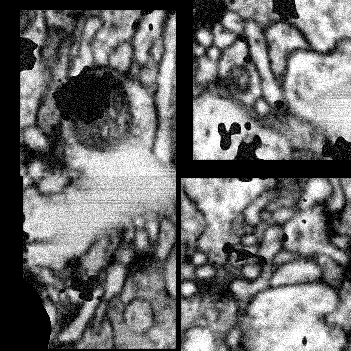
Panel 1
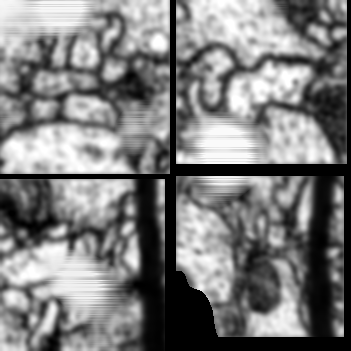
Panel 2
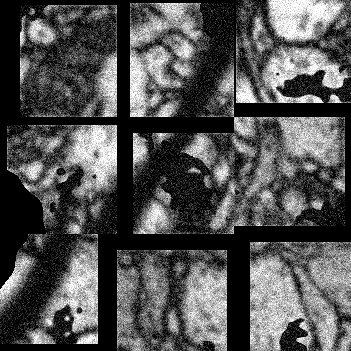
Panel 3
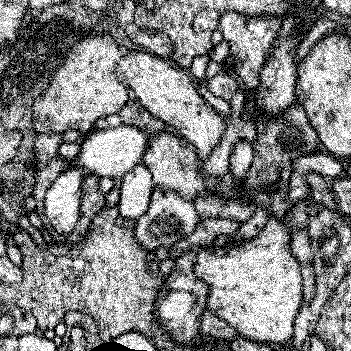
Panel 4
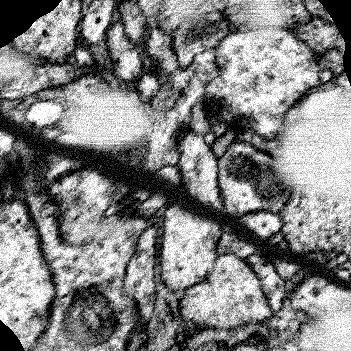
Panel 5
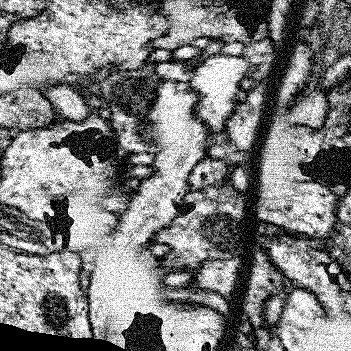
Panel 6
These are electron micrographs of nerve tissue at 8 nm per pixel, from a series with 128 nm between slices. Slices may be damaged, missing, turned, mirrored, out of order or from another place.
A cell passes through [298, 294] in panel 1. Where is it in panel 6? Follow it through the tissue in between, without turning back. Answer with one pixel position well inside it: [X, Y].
[40, 167]

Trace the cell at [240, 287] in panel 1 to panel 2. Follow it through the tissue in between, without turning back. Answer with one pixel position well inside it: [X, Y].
[114, 70]

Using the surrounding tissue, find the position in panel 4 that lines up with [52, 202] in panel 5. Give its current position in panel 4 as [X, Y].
[261, 13]

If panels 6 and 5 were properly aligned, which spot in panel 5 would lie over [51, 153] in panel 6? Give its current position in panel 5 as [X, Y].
[285, 89]

